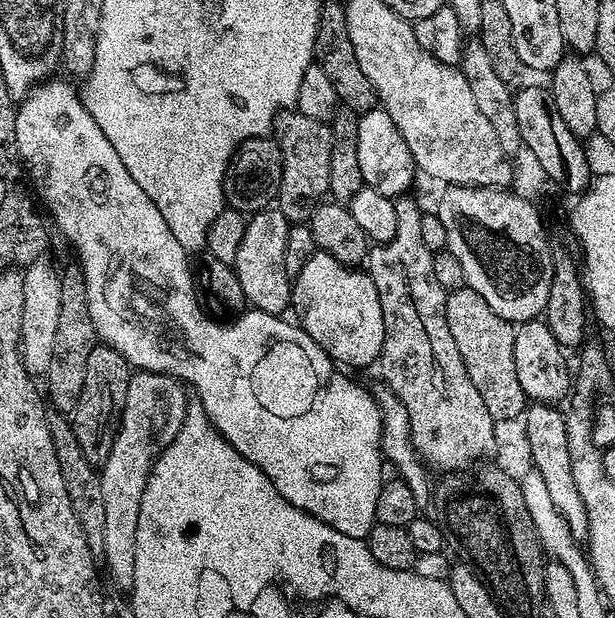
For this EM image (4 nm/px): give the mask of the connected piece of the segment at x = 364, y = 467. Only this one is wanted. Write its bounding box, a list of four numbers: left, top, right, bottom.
[16,76,385,539]

